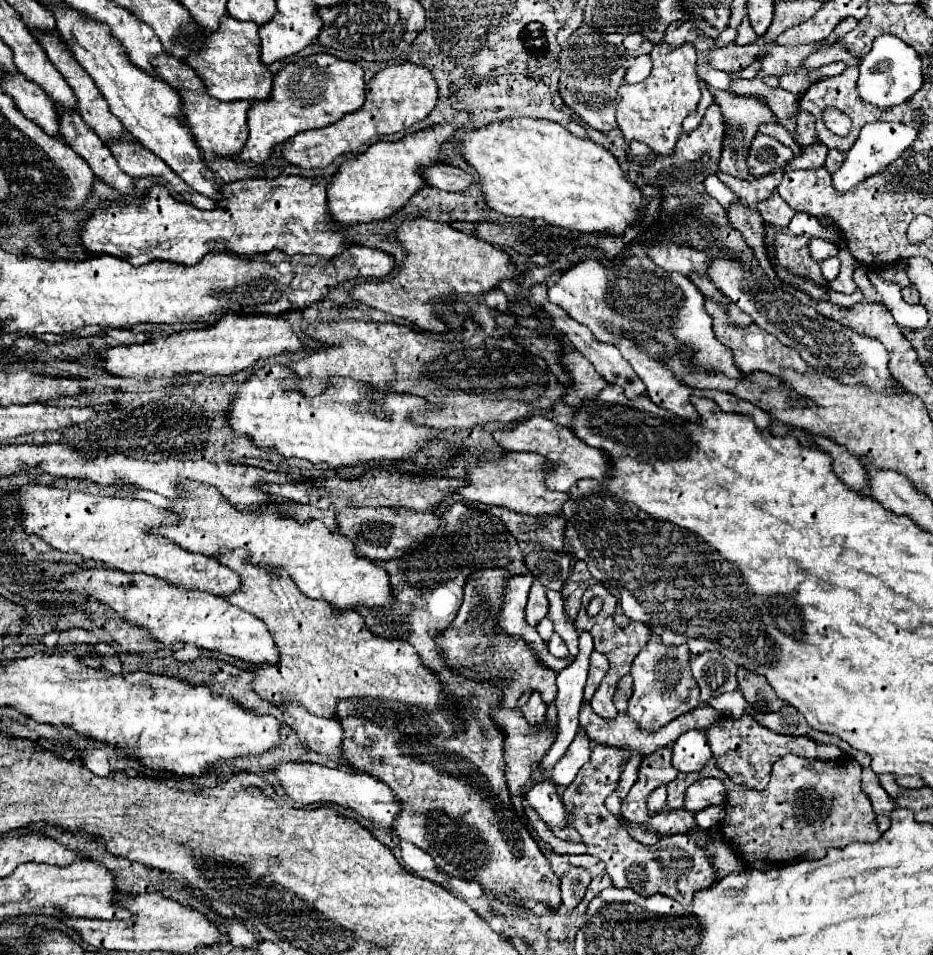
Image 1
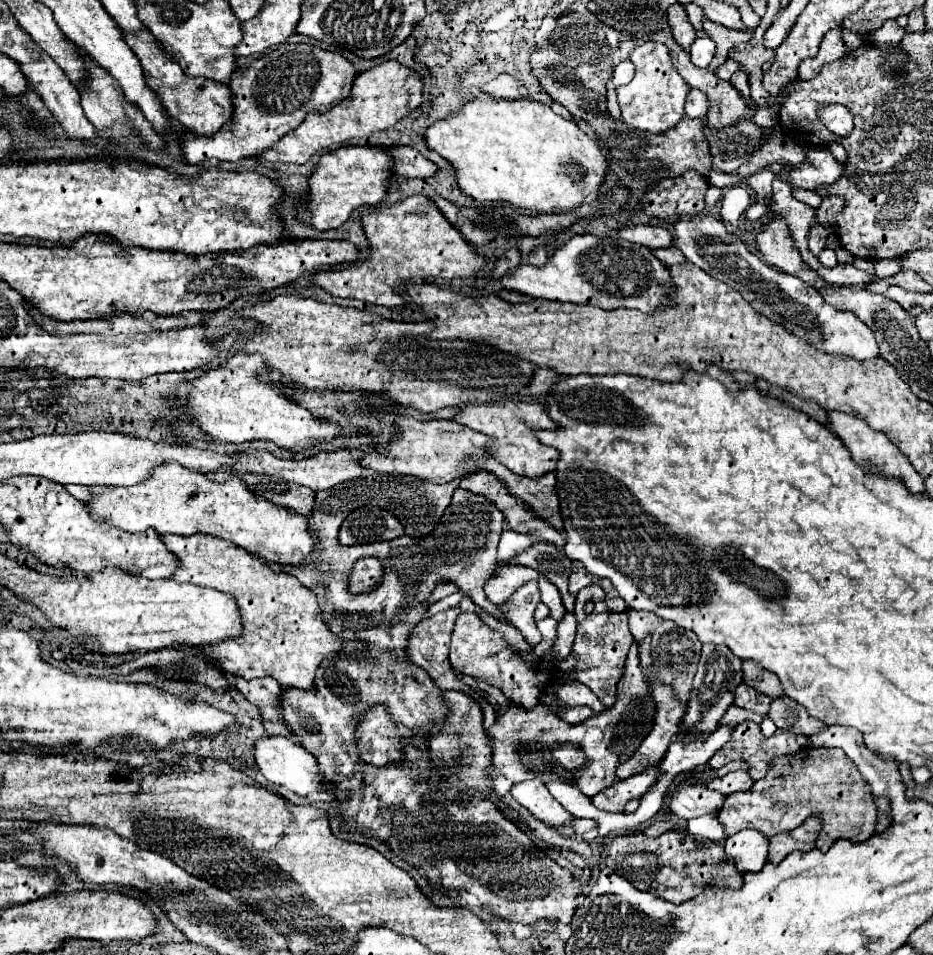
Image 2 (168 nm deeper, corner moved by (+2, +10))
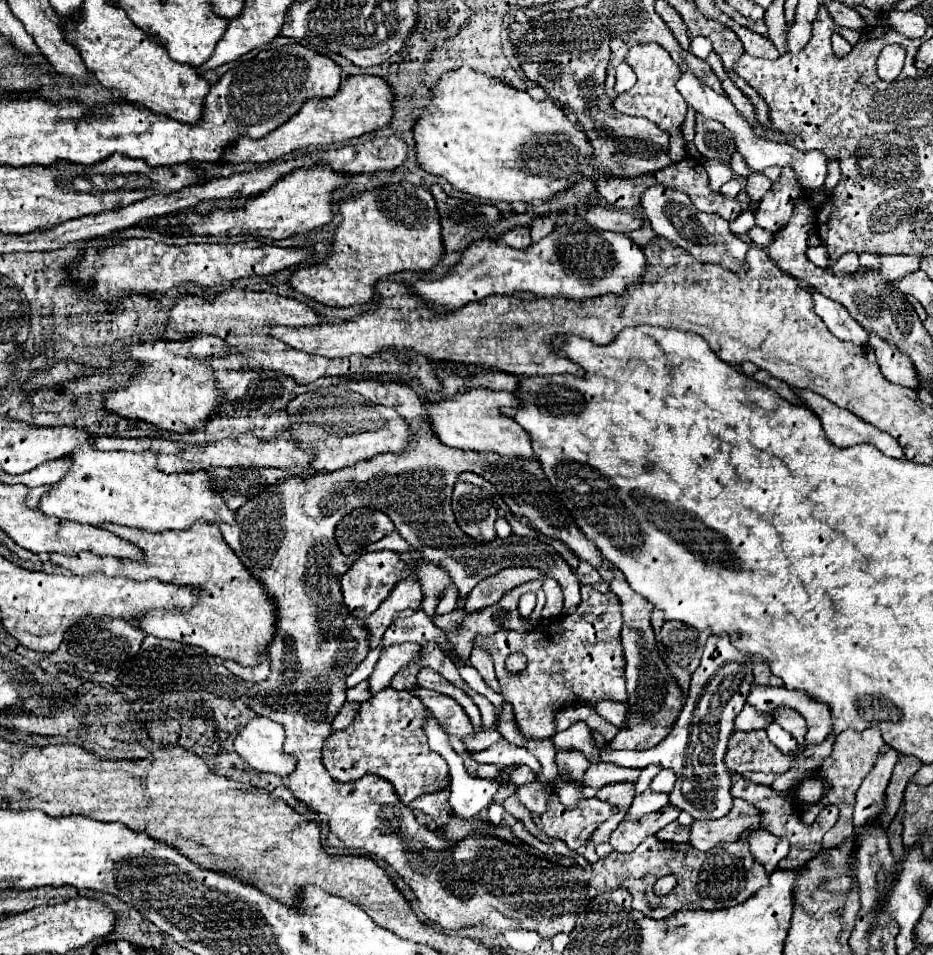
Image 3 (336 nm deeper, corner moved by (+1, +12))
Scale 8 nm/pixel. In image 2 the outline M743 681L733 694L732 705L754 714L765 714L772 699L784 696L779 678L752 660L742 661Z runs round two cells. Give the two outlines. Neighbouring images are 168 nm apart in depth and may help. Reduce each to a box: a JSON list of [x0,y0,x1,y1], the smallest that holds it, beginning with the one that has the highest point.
[[742,660,784,699],[732,683,772,716]]

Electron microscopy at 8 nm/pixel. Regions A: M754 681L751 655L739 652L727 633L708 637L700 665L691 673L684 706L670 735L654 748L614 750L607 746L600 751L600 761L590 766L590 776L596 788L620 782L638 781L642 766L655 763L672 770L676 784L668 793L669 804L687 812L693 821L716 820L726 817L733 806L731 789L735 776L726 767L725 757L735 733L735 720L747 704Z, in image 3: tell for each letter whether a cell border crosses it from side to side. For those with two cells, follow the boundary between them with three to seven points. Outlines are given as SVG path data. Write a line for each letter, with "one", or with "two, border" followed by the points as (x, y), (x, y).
A: two, border (600, 761), (608, 761), (640, 769)

